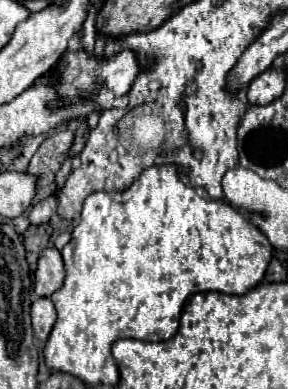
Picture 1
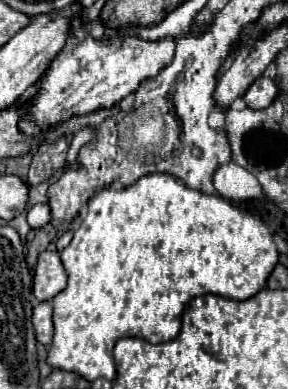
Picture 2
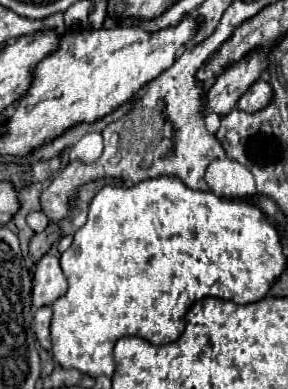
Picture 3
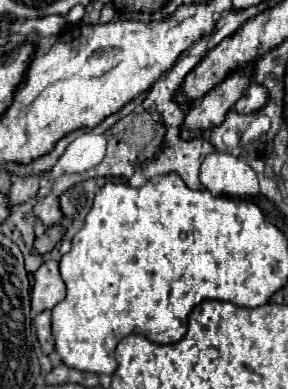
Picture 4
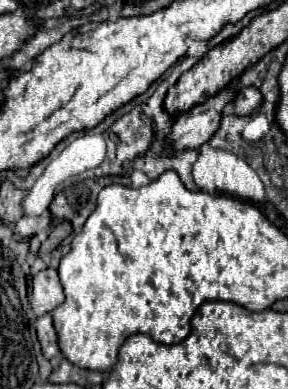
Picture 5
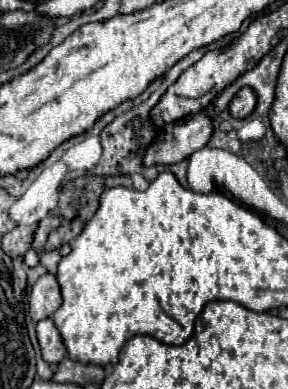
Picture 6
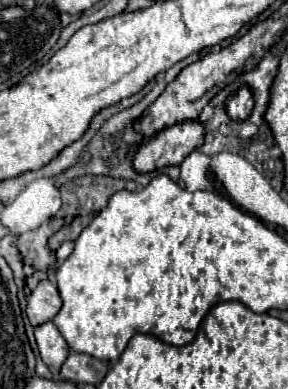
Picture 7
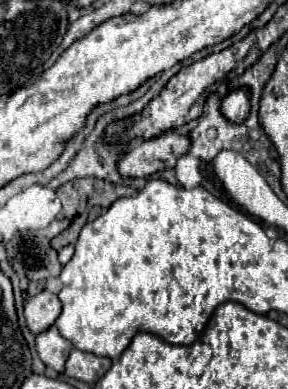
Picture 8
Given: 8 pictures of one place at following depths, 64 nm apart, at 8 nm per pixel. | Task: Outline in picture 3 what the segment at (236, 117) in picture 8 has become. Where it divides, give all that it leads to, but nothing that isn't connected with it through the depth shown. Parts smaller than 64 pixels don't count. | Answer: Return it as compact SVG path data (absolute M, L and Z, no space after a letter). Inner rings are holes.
M256 80L248 92L238 100L238 106L244 110L244 112L258 112L262 108L266 108L272 100L272 86L266 82L266 80Z

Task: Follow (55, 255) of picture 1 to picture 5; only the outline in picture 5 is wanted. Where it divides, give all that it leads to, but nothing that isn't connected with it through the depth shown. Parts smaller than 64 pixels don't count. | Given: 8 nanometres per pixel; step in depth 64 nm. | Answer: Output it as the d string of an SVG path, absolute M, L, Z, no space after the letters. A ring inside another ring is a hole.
M56 268L40 270L32 280L32 300L30 306L36 316L42 316L46 312L52 312L56 306L64 302L62 284L58 278Z

